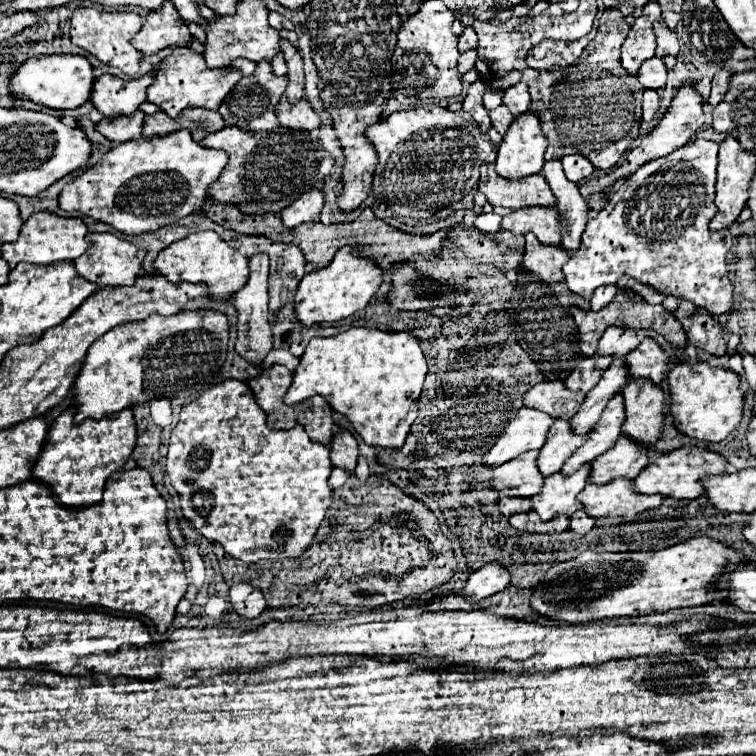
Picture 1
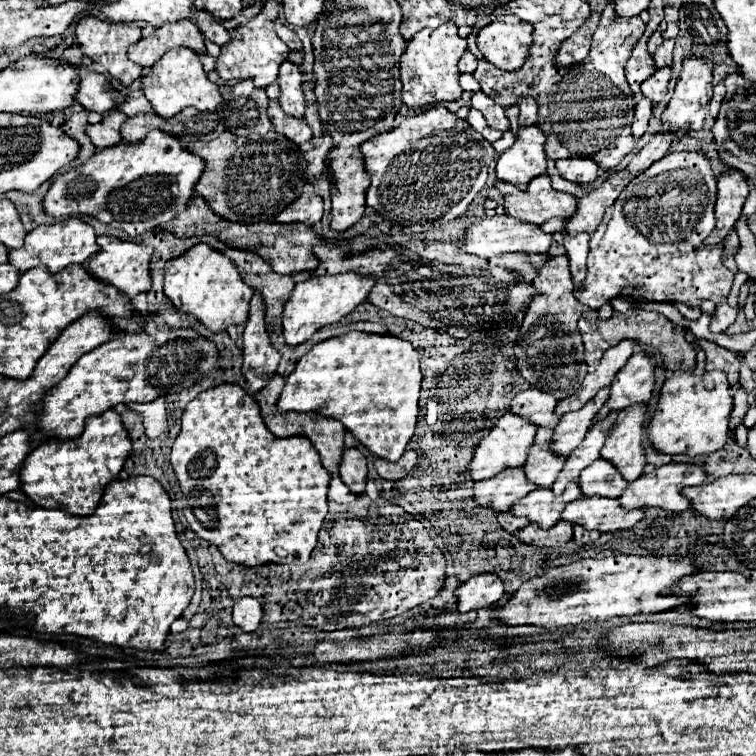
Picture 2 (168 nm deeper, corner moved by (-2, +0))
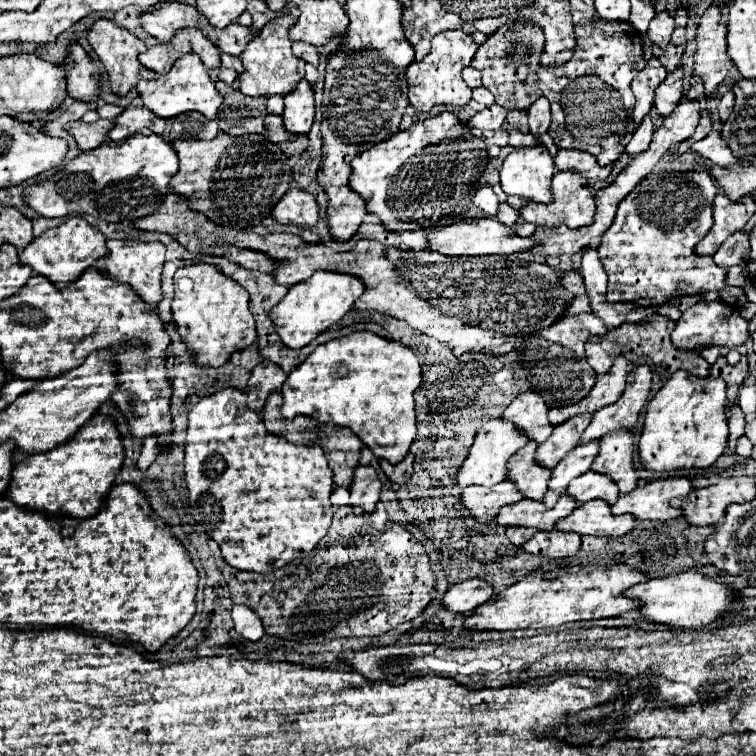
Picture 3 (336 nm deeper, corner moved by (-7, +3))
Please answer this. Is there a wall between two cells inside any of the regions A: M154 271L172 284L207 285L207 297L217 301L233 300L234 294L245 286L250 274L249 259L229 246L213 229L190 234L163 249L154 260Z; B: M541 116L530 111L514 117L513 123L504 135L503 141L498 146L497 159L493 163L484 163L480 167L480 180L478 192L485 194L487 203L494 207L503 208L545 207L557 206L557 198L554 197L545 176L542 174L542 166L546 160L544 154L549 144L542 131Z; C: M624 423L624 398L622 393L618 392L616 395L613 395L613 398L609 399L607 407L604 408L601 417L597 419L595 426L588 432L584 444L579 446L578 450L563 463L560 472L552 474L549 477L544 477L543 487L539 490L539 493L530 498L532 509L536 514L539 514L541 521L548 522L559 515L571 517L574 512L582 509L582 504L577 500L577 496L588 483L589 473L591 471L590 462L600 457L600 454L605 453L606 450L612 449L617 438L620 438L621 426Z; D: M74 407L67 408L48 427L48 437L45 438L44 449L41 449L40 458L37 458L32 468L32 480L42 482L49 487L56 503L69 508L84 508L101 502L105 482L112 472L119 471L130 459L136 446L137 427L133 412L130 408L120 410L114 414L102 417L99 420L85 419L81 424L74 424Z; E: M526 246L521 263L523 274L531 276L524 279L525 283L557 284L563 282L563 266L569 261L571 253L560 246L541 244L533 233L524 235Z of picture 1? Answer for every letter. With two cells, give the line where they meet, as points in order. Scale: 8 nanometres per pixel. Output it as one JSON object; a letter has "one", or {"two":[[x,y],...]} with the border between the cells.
{"A":"one","B":{"two":[[494,164],[494,169],[499,175],[513,180],[532,173],[541,173]]},"C":{"two":[[589,463],[584,463],[568,475],[560,472]]},"D":"one","E":"one"}

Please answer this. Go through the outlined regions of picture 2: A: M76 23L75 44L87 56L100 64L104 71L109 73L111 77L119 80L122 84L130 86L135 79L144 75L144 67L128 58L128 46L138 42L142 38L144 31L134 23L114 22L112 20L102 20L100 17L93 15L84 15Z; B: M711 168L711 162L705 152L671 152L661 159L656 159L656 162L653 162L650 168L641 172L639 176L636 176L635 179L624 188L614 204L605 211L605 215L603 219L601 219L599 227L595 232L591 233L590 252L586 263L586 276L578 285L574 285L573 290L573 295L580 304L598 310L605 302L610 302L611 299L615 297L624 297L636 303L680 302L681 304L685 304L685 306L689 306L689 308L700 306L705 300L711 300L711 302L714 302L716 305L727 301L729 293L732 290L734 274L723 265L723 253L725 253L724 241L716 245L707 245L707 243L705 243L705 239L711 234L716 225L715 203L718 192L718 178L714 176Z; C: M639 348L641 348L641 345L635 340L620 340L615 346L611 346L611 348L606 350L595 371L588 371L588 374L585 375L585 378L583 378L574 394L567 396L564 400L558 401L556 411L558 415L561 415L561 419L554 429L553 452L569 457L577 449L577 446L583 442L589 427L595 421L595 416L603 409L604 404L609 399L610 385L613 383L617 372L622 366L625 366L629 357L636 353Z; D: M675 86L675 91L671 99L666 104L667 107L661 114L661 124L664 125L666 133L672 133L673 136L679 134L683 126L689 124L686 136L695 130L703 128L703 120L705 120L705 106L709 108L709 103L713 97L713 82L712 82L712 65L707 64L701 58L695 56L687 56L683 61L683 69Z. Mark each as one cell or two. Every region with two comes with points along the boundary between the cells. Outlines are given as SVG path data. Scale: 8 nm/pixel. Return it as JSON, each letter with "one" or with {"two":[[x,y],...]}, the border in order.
{"A":"one","B":"one","C":{"two":[[609,385],[607,384],[602,387],[581,407],[561,415]]},"D":"one"}

